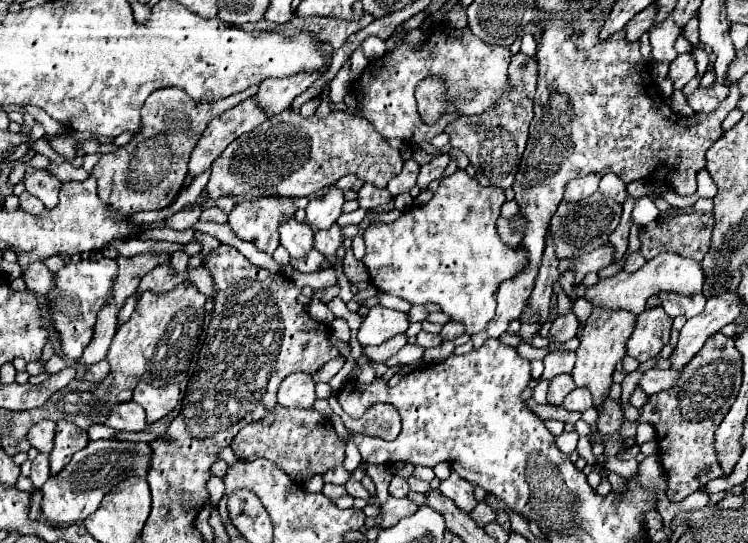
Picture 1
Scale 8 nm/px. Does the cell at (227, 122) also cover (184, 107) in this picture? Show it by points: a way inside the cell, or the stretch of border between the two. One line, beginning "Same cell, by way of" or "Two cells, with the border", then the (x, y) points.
Two cells, with the border (192, 152), (208, 123), (214, 117), (221, 115), (224, 111), (228, 111), (228, 109), (232, 109), (232, 107), (239, 105), (246, 99), (253, 98)

